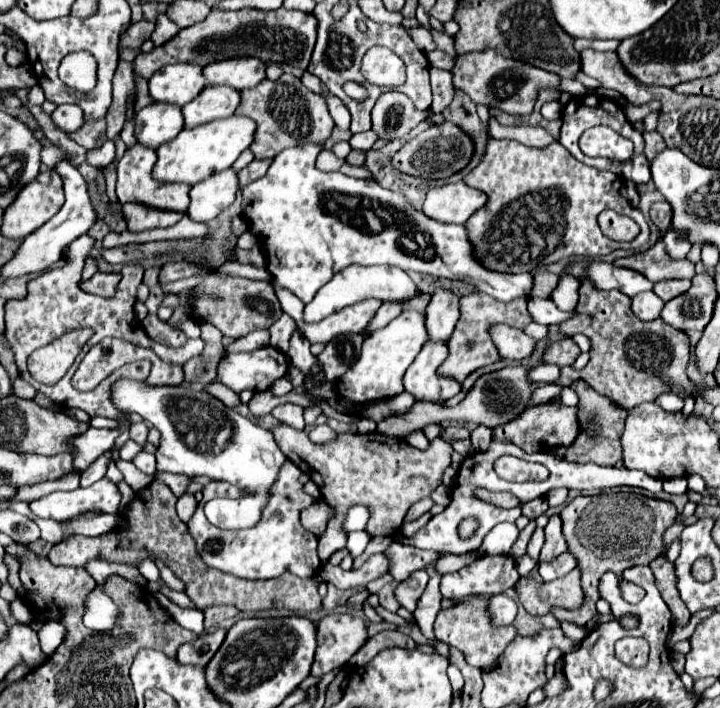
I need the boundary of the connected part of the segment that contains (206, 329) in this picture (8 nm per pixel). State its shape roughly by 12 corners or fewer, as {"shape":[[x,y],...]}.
{"shape":[[199,325],[205,349],[183,365],[187,383],[211,383],[223,359],[223,335]]}

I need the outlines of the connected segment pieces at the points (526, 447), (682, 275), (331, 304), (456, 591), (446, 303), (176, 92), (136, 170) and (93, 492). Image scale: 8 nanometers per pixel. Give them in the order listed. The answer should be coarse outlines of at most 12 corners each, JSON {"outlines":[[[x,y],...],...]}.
{"outlines":[[[553,401],[495,427],[525,453],[567,447],[577,437],[577,407]],[[663,237],[647,251],[613,265],[643,273],[649,281],[693,279],[689,259],[673,259]],[[349,265],[305,305],[321,321],[369,297],[415,295],[411,277],[389,265]],[[511,555],[447,573],[441,595],[499,595],[521,579]],[[435,289],[425,309],[429,339],[451,337],[459,297]],[[197,63],[163,67],[149,79],[155,101],[185,105],[205,89]],[[135,143],[117,163],[119,203],[185,211],[191,187],[157,183],[157,153]],[[107,477],[55,491],[29,507],[57,521],[85,511],[117,513],[121,493]]]}

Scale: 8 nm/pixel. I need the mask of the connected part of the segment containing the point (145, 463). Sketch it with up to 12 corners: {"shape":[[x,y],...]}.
{"shape":[[139,451],[133,465],[143,473],[155,473],[155,455]]}

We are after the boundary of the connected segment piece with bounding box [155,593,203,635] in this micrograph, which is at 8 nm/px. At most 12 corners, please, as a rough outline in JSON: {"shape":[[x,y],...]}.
{"shape":[[155,593],[163,609],[181,627],[203,633],[203,611],[183,609],[163,593]]}

